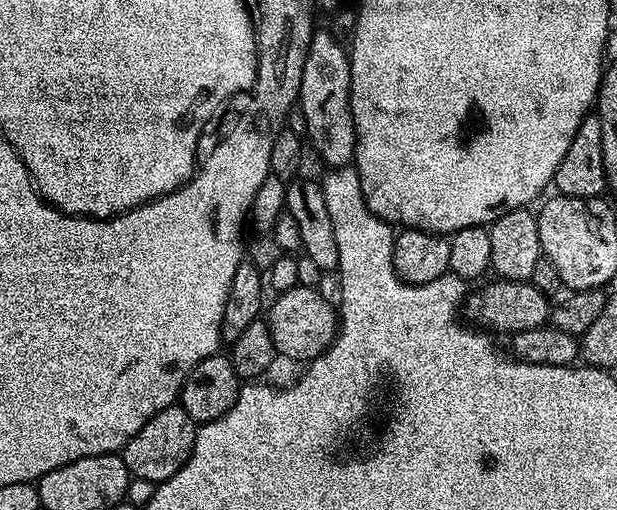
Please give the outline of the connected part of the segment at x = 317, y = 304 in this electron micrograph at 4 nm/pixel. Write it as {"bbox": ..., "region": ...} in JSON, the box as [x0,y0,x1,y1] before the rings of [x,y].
{"bbox":[264,286,338,362],"region":[[[297,286],[273,297],[274,305],[271,308],[269,305],[264,319],[270,327],[274,350],[279,357],[287,356],[290,360],[309,362],[324,354],[324,350],[334,343],[338,335],[338,313],[335,305],[330,305],[320,293],[318,288]]]}

